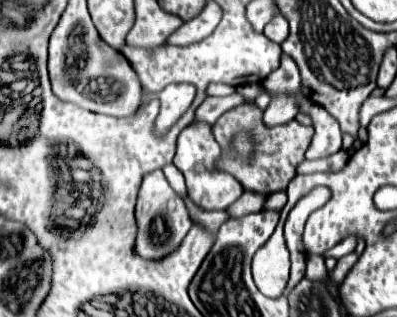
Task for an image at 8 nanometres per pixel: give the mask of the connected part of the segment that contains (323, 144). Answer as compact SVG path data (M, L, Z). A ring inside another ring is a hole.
M307 97L301 99L301 111L311 115L313 127L315 127L315 137L307 149L307 159L319 159L327 157L335 151L341 149L341 129L335 117L327 113L321 105L315 105L313 101L307 101Z

